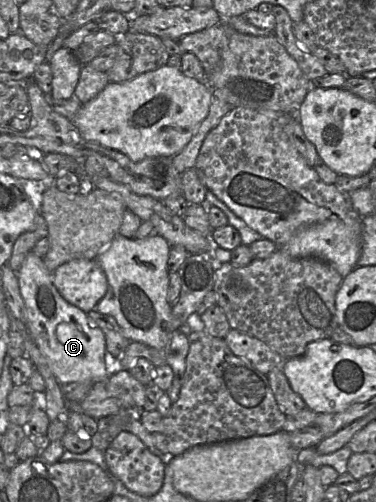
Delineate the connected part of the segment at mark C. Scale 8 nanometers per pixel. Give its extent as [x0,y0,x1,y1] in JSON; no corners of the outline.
[16,252,109,384]

